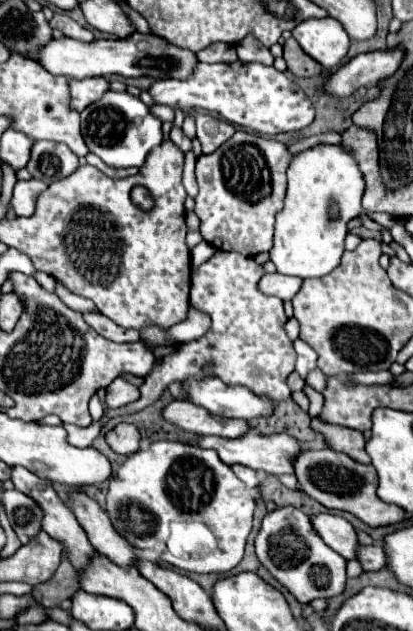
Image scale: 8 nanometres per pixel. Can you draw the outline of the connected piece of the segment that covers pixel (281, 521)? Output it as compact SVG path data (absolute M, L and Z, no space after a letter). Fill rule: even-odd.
M281 507L263 517L261 531L255 539L255 549L261 565L301 603L307 605L313 599L329 599L345 589L347 561L329 549L317 537L317 531L311 525L311 519L297 507Z

